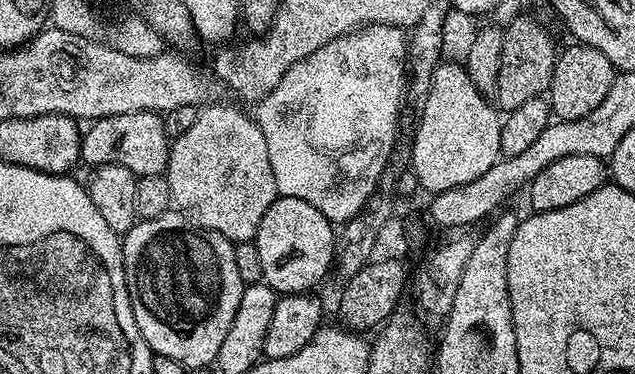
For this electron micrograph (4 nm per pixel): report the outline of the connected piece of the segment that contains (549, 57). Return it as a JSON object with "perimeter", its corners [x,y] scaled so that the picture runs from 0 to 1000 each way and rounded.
{"perimeter":[[[813,48],[792,75],[789,182],[783,187],[783,230],[776,267],[794,302],[814,294],[814,283],[833,273],[833,262],[855,257],[868,233],[874,184],[877,126],[868,112],[866,96],[843,56],[824,51]]]}

